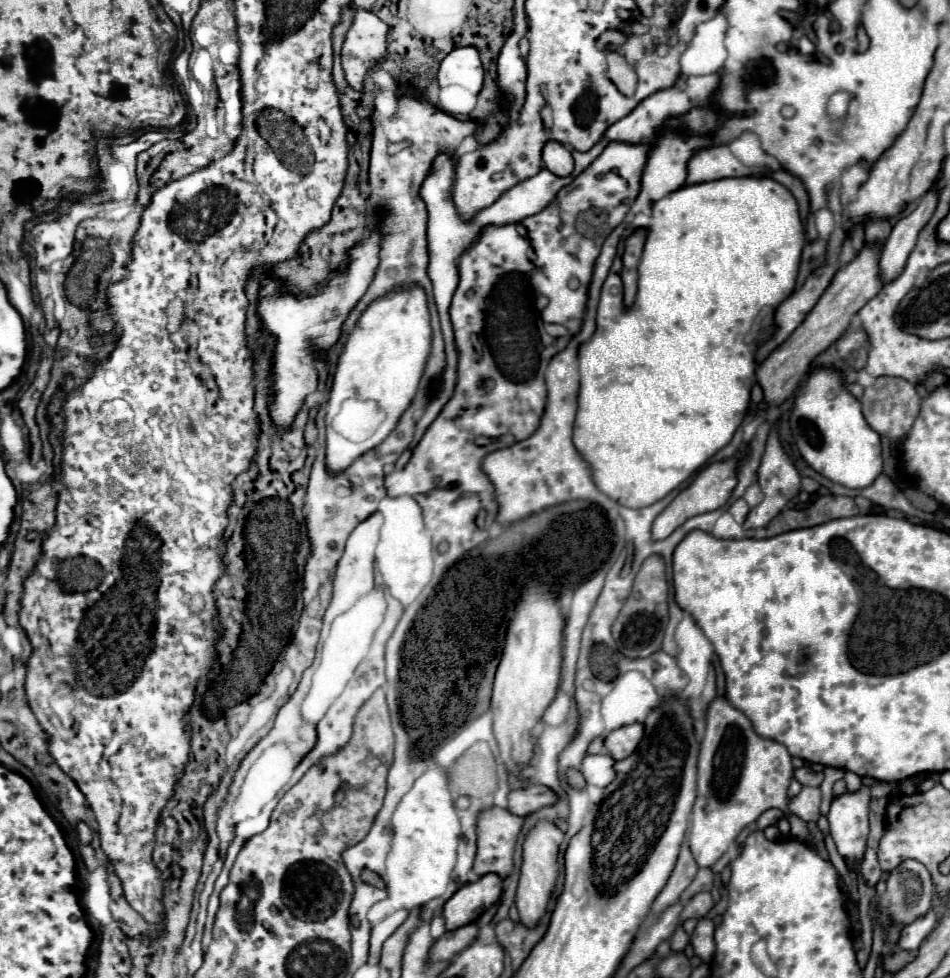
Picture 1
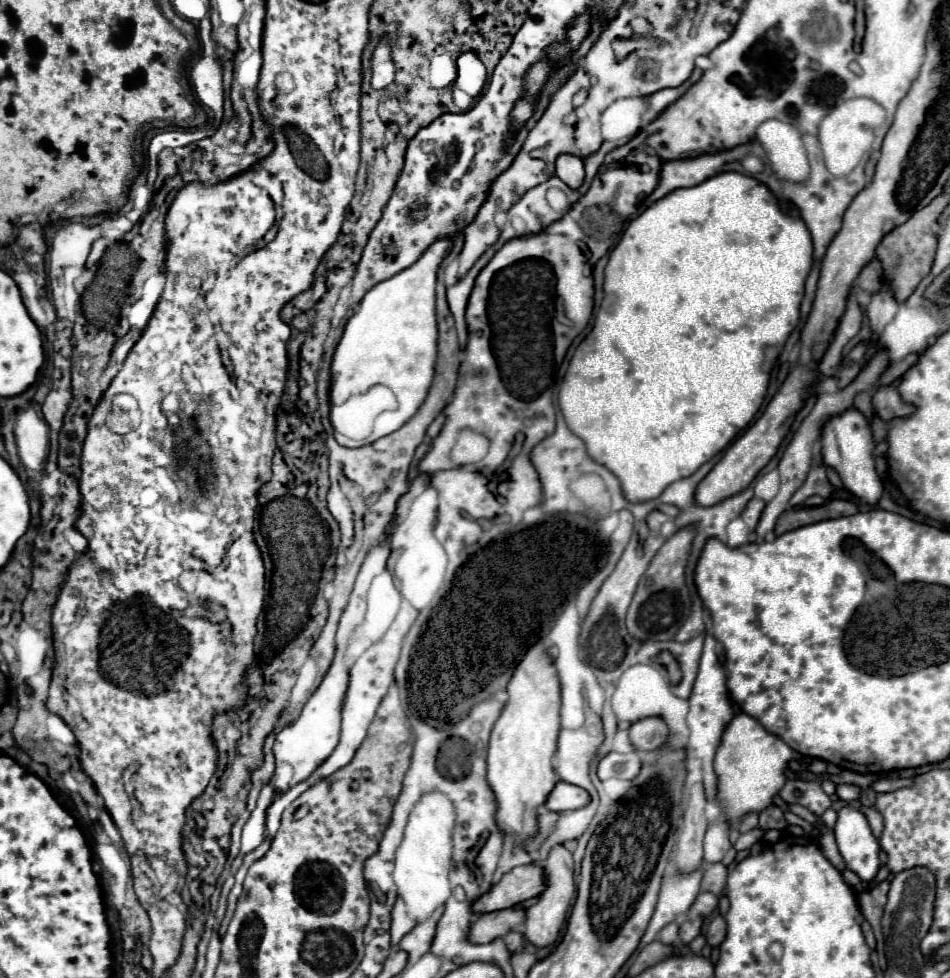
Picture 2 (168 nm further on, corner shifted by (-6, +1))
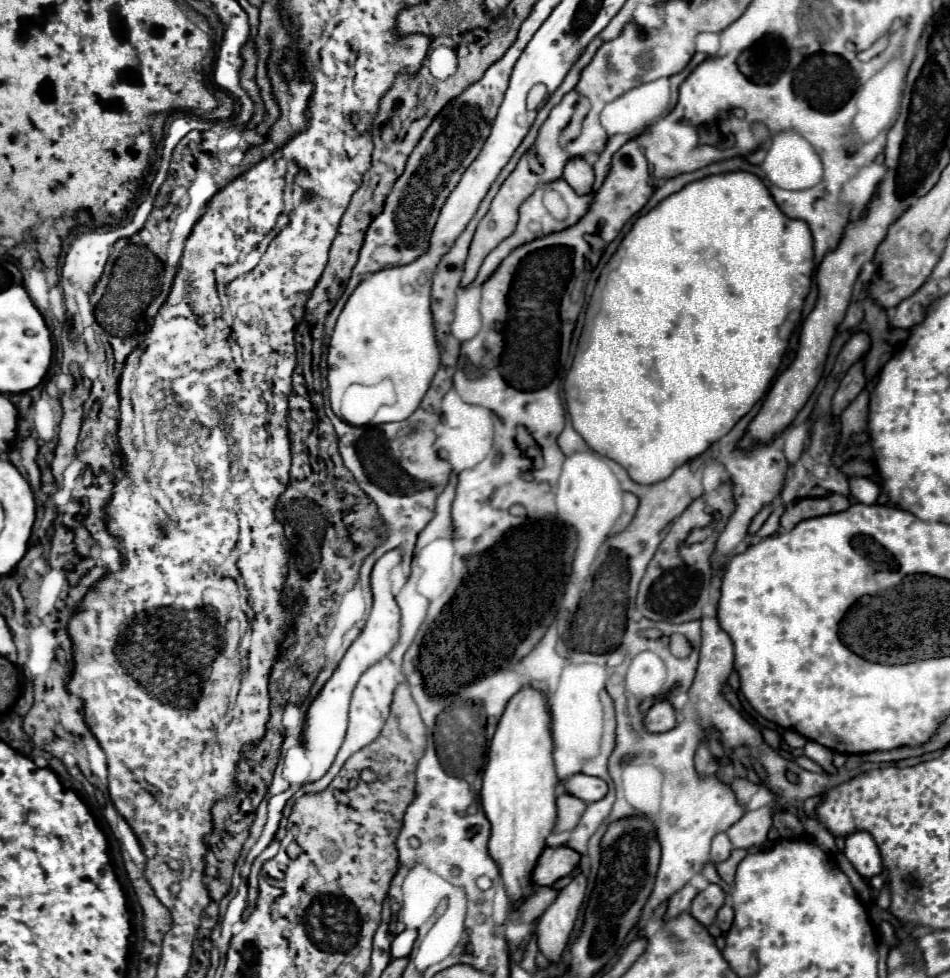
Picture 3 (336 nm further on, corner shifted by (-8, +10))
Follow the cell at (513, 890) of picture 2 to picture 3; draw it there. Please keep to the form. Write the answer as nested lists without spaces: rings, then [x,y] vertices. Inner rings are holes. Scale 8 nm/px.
[[[557,846],[557,848],[545,848],[535,870],[533,870],[533,882],[537,886],[551,886],[559,878],[567,876],[581,860],[581,854],[571,850],[569,846]]]

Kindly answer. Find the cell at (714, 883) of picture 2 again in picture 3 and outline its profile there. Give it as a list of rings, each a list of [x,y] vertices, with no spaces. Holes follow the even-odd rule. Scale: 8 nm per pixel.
[[[733,850],[731,856],[729,856],[725,862],[719,862],[719,864],[717,864],[717,872],[719,872],[719,876],[721,876],[729,886],[733,886],[737,864],[739,864],[745,856],[747,856],[747,850]]]

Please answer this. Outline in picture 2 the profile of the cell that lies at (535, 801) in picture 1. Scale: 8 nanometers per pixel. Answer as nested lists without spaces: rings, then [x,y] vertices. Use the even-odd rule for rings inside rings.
[[[559,781],[559,783],[553,787],[553,791],[549,793],[549,797],[547,797],[547,801],[545,801],[545,807],[547,807],[549,811],[561,813],[561,811],[567,811],[567,809],[585,807],[587,803],[589,803],[589,795],[587,795],[585,789]]]

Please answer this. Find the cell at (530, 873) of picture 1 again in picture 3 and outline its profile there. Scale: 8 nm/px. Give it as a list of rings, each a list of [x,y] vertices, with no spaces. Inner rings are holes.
[[[583,874],[575,876],[557,896],[557,900],[537,920],[539,950],[549,962],[559,962],[561,954],[571,938],[579,908],[585,898],[587,880]]]

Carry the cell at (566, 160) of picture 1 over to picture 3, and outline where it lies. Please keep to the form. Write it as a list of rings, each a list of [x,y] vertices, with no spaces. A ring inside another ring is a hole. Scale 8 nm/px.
[[[573,158],[567,162],[563,170],[563,178],[577,194],[589,194],[593,186],[593,168],[583,158]]]

